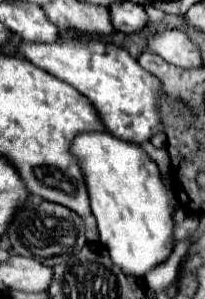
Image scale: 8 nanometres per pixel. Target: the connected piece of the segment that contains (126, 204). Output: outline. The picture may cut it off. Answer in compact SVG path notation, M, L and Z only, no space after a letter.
M81 132L71 142L71 154L75 156L85 186L91 200L91 212L97 218L97 228L101 234L101 244L107 246L113 262L125 270L125 274L131 276L143 276L147 270L151 270L155 264L163 262L171 250L173 250L173 204L175 196L173 192L163 184L157 164L149 158L149 154L133 142L125 142L121 138L115 138L109 132Z

